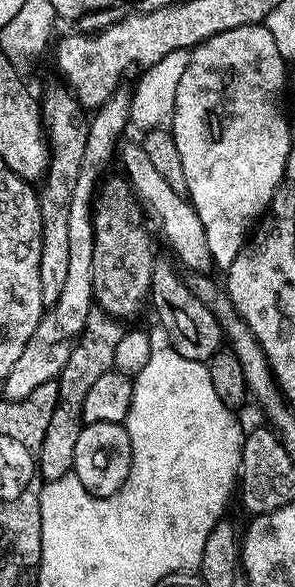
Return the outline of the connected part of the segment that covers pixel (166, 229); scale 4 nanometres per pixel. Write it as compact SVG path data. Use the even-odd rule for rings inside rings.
M122 144L119 149L119 161L120 157L121 165L125 168L124 176L132 186L137 201L142 206L149 205L150 211L157 216L157 221L161 224L161 233L173 247L173 251L178 257L176 260L182 266L185 264L187 268L193 269L189 271L194 274L208 274L214 268L213 256L207 245L207 235L203 231L203 223L199 219L195 207L190 205L182 194L171 191L167 179L163 179L163 175L159 175L159 171L155 171L155 167L151 167L151 159L147 159L147 151L143 151L140 144Z

